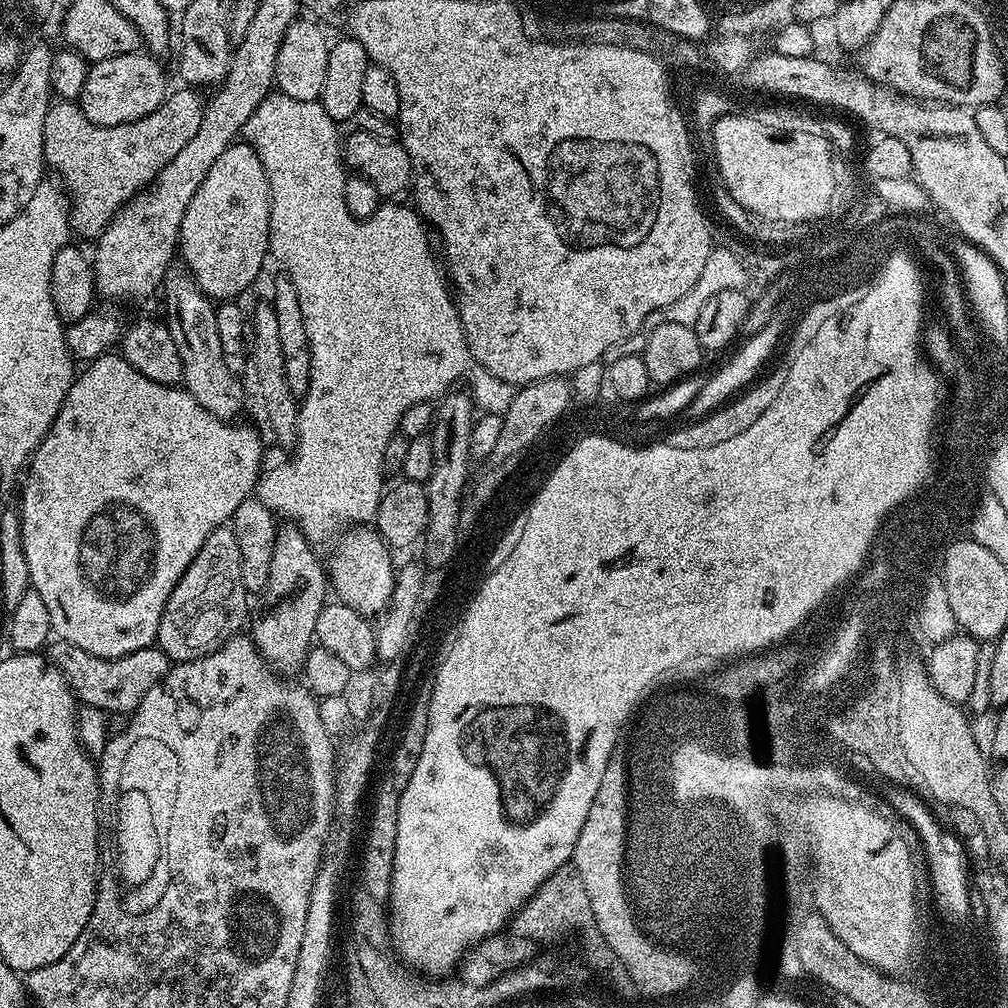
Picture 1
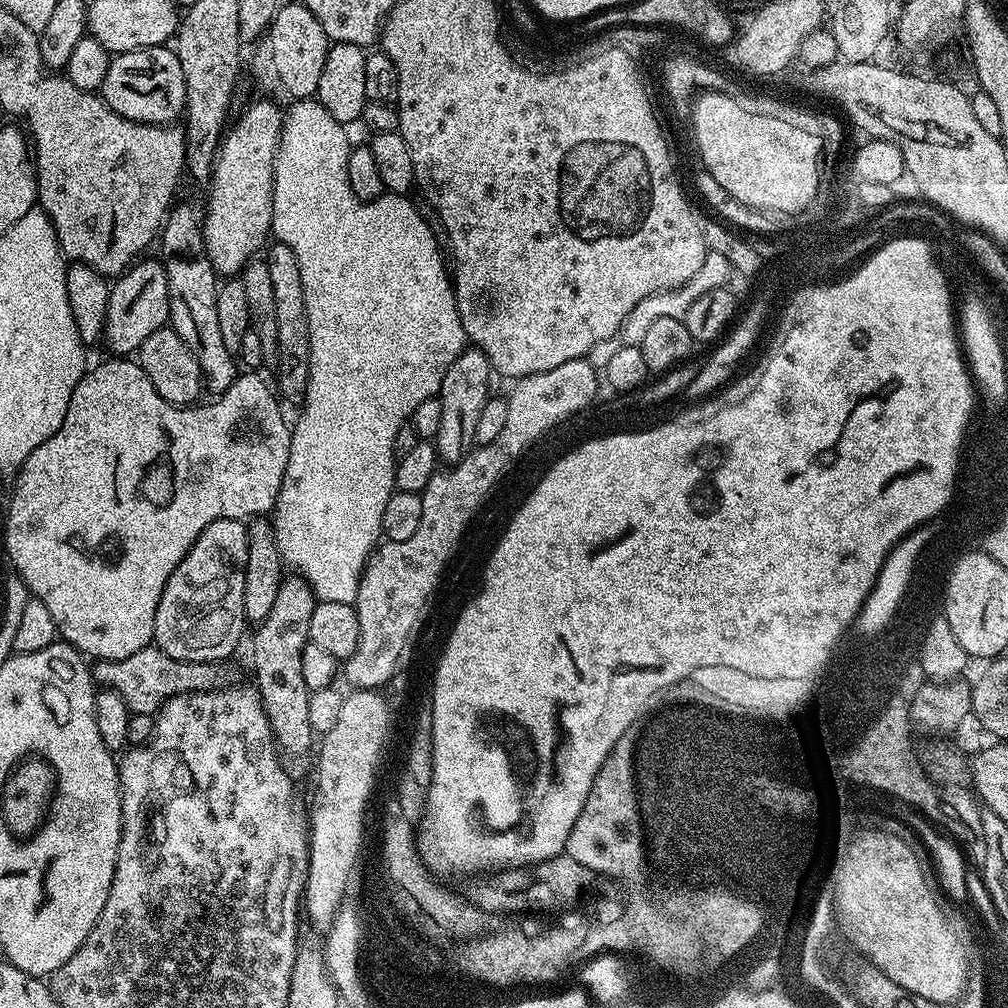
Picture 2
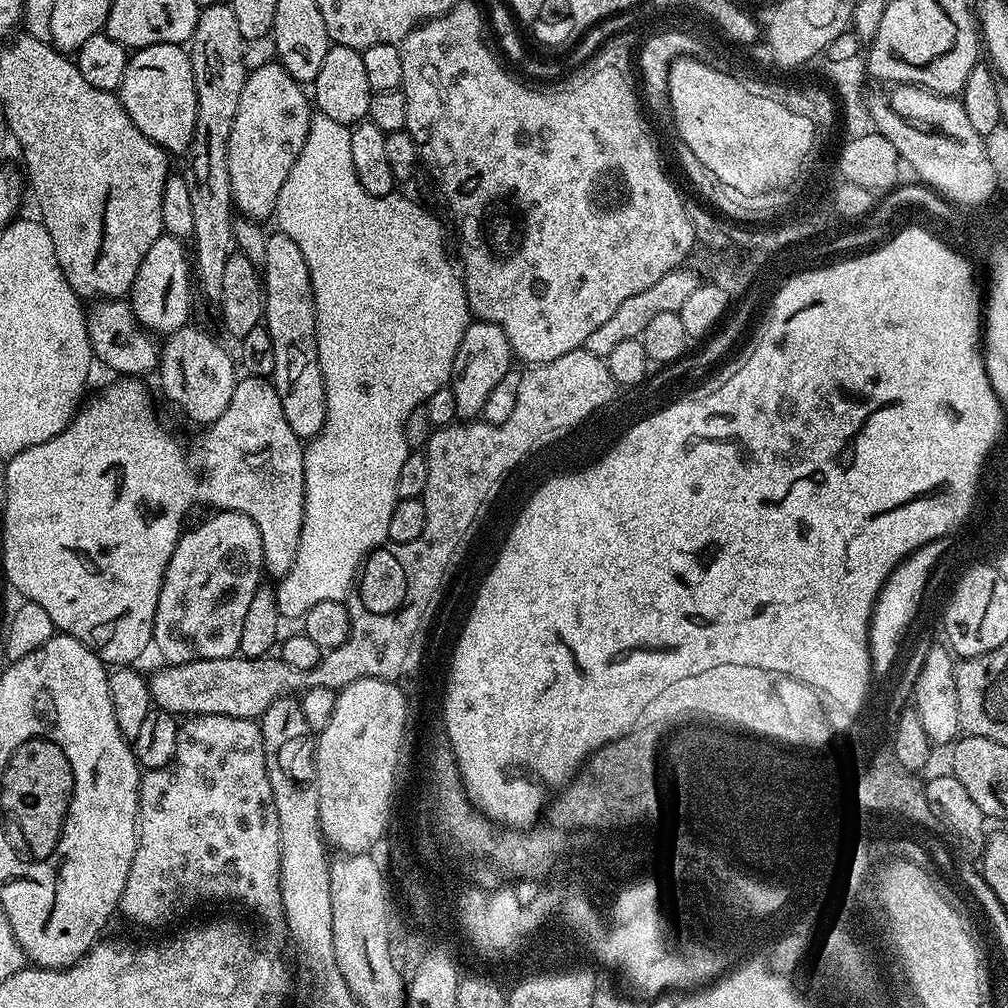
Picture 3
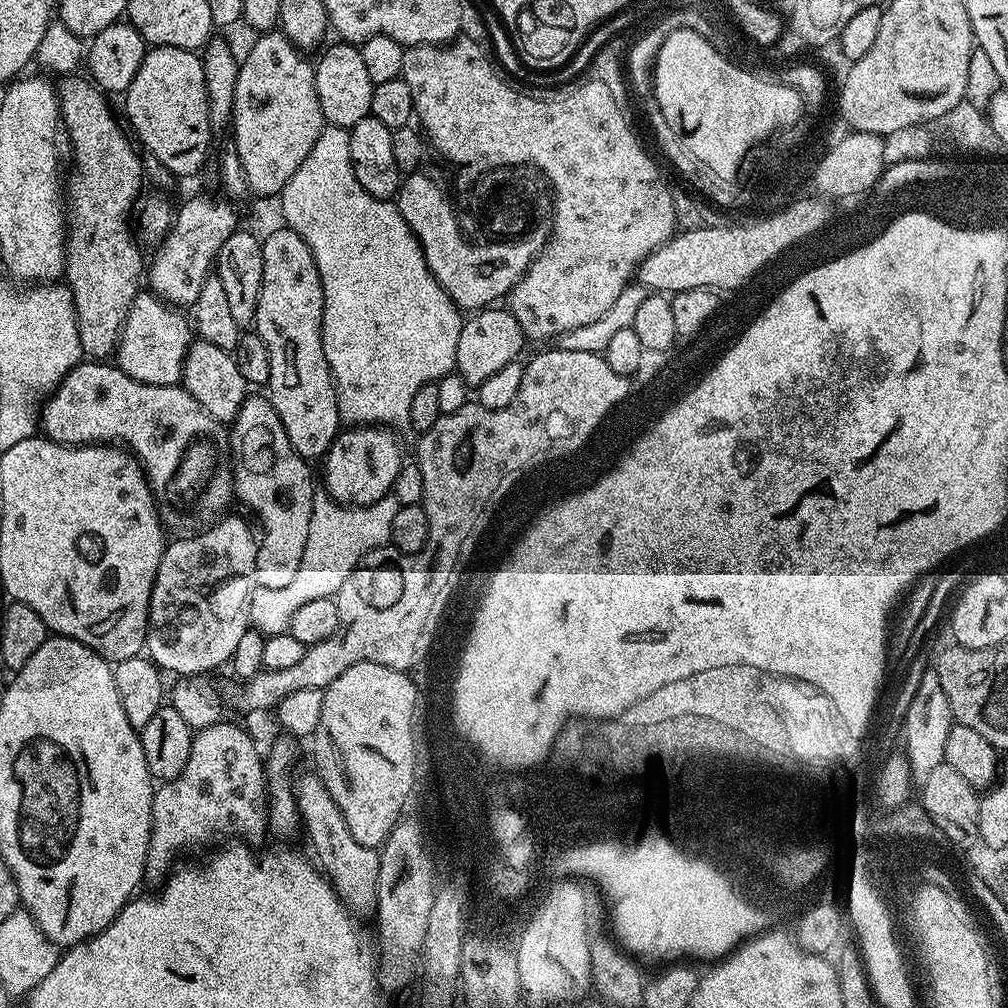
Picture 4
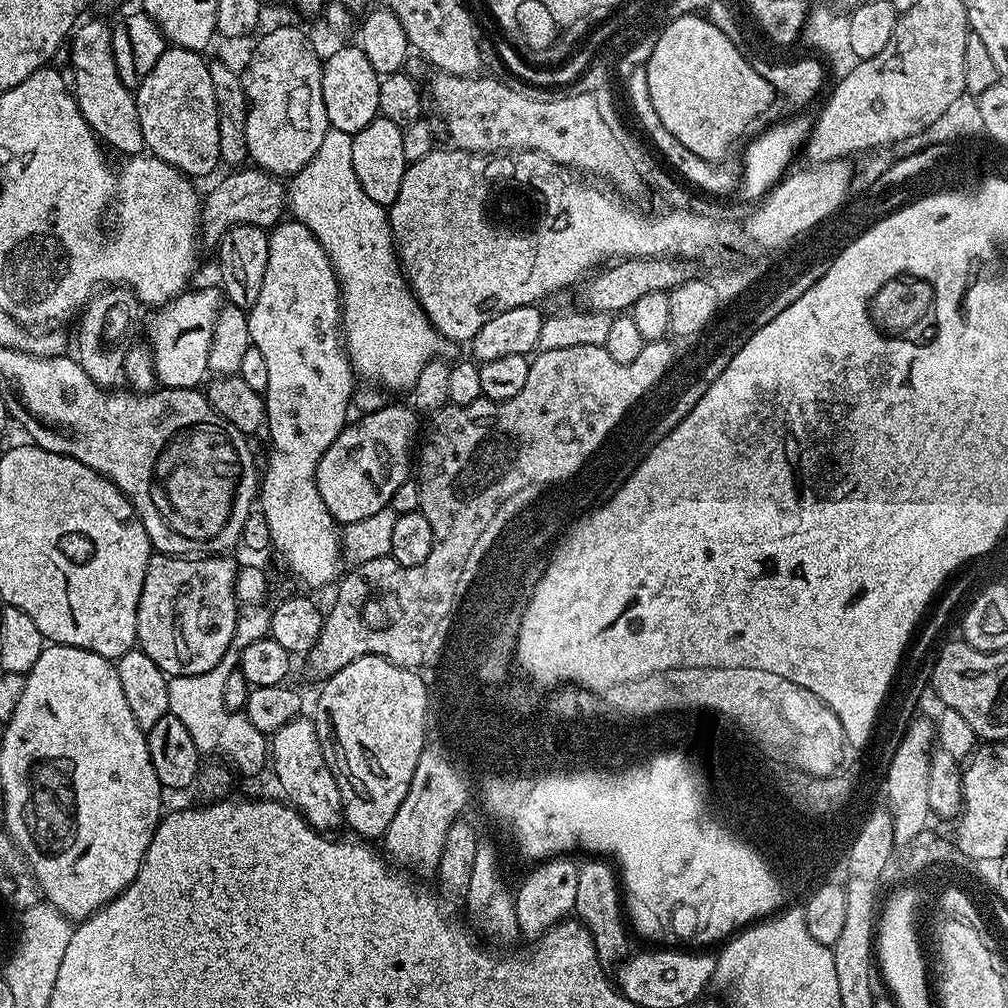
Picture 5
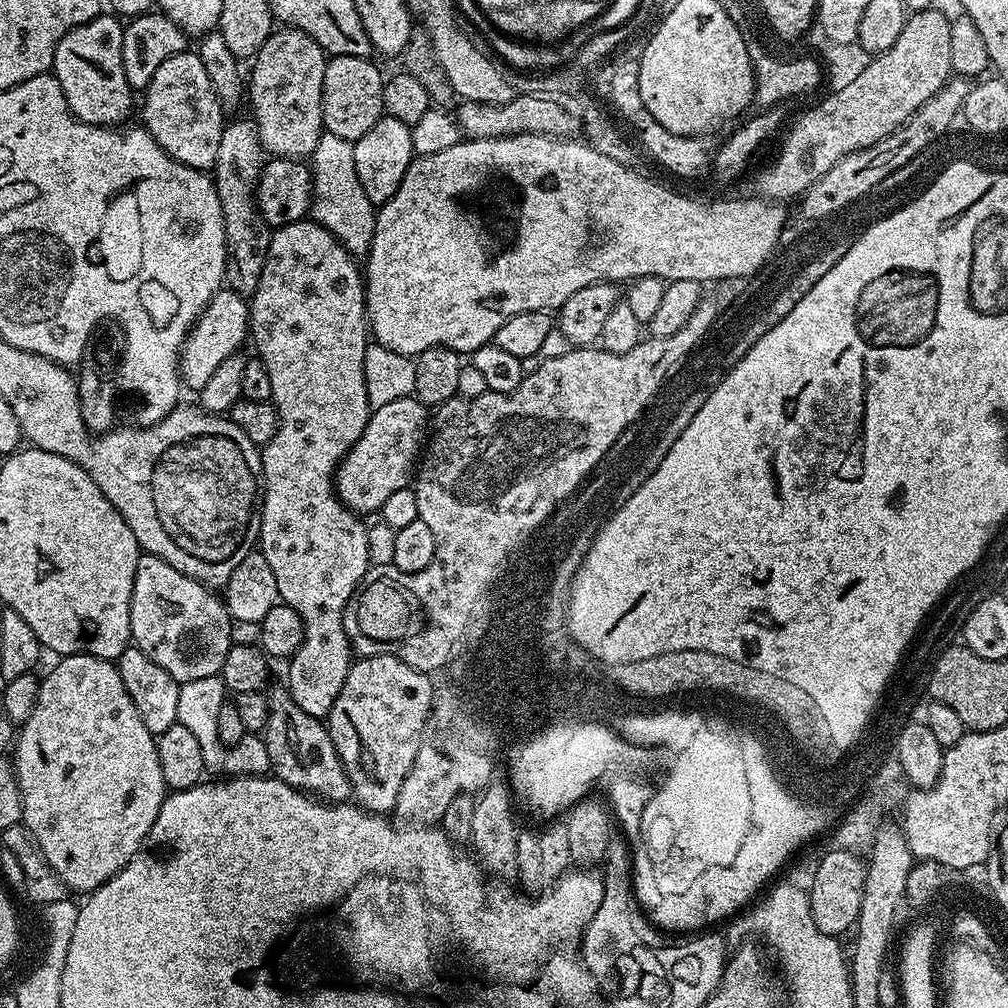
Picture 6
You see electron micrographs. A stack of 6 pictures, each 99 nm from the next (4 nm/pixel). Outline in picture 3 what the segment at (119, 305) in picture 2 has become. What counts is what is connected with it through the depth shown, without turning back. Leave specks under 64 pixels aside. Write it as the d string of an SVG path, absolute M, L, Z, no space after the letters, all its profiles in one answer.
M161 234L154 242L154 246L150 246L150 250L146 250L146 258L142 258L142 266L138 266L138 274L132 283L130 303L132 312L136 316L137 325L149 333L156 334L155 332L161 332L161 334L167 334L176 332L189 323L188 315L192 312L194 276L190 271L190 252L189 249L188 252L184 249L184 245L186 244L183 239Z

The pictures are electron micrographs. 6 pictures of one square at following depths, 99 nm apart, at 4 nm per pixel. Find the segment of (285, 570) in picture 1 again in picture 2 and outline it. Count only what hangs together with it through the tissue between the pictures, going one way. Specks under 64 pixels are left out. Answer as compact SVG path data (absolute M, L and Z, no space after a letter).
M299 574L289 575L278 590L278 599L274 601L274 607L270 609L270 614L265 620L259 621L256 637L252 640L252 656L256 659L256 681L255 687L260 694L260 700L264 703L266 716L272 727L272 737L276 739L276 746L280 753L280 763L284 766L284 771L293 778L299 778L304 771L309 771L310 760L314 752L314 733L310 726L310 698L306 682L302 679L302 650L310 643L310 618L314 615L317 606L316 595L312 592L312 587L307 580Z

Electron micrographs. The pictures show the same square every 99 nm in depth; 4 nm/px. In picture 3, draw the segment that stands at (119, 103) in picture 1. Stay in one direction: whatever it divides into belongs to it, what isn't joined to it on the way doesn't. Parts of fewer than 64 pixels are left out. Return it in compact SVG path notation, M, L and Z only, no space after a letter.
M155 44L145 48L137 48L128 57L126 74L122 74L122 82L118 89L118 95L126 114L158 146L162 146L169 154L187 153L192 145L194 126L198 118L198 94L194 86L194 70L192 69L192 57L181 45L178 44Z

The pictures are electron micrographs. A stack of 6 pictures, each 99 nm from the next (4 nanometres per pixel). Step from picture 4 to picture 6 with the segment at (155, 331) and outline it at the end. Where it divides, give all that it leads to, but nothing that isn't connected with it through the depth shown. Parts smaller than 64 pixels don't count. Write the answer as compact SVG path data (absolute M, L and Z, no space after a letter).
M221 287L219 292L214 294L214 298L206 306L206 310L196 320L196 325L188 332L188 337L184 340L184 347L180 350L180 378L185 389L193 388L199 390L206 382L213 377L214 370L226 362L226 358L237 355L241 351L244 340L250 336L250 304L245 297L240 296L230 287Z

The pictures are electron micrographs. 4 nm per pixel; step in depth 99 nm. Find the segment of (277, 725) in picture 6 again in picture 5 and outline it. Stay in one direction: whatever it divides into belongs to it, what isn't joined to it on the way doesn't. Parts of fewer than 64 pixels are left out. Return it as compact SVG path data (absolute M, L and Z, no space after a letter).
M304 719L292 720L282 726L282 730L271 733L270 770L272 768L281 790L284 791L283 799L303 816L308 825L318 832L332 834L336 827L344 824L342 794L330 766L326 766L315 723L311 719Z

